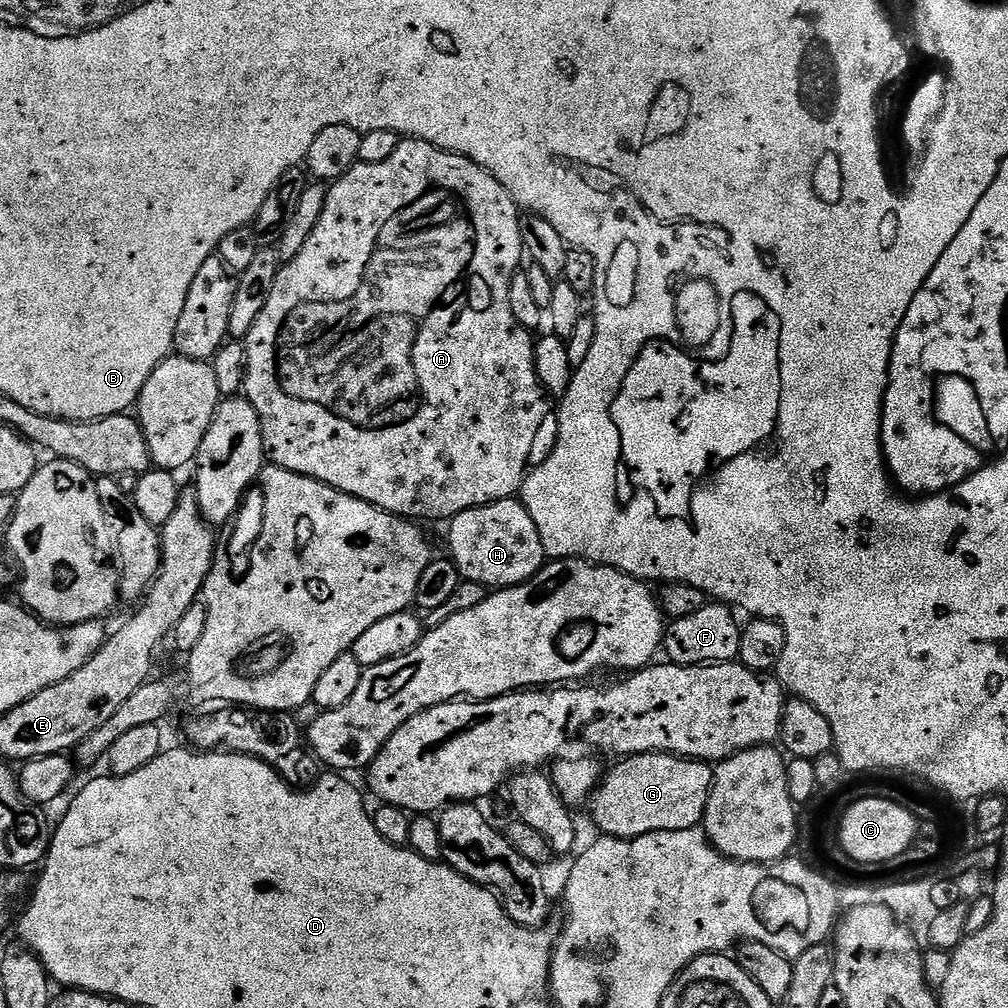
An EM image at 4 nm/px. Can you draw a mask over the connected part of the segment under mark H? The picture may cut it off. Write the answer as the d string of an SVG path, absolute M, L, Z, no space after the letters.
M516 498L478 506L455 516L447 525L450 558L460 572L461 581L478 582L485 590L516 588L527 584L546 563L538 526Z

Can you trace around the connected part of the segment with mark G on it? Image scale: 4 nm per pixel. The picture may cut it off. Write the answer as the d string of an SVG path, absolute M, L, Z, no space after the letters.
M644 752L640 756L630 756L619 761L617 768L607 769L606 775L601 779L599 788L596 789L591 801L592 820L601 829L605 836L616 836L620 840L633 840L642 834L654 834L662 830L690 830L697 827L704 819L704 811L708 805L708 799L712 793L712 782L714 779L714 768L711 763L702 760L690 760L683 756L669 756L667 752Z

